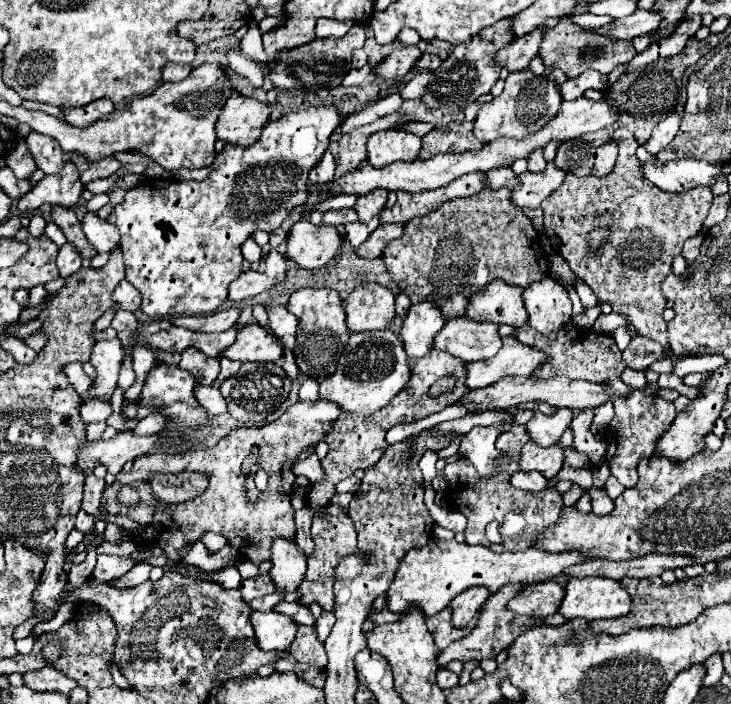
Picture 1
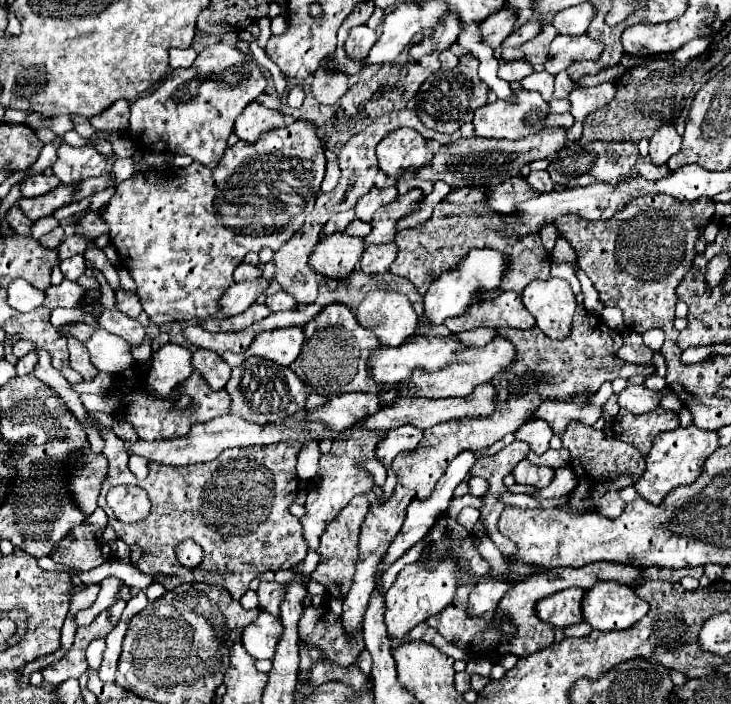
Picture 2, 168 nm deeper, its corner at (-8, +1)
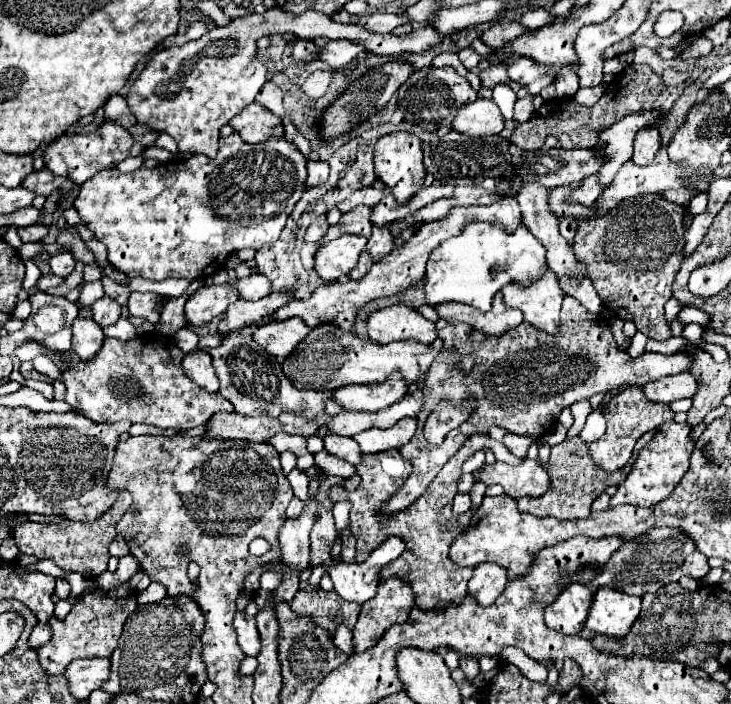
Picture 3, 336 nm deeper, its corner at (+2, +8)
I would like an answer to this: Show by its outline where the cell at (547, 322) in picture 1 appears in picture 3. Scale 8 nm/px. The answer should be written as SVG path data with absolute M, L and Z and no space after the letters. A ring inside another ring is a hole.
M545 272L541 280L531 284L529 288L505 286L503 302L509 308L519 308L527 322L535 328L553 334L559 326L559 310L563 302L563 290L559 288L559 280L553 272Z

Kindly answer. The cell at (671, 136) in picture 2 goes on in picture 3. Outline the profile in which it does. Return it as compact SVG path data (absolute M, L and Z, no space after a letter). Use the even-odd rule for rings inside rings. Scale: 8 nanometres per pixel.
M657 128L641 130L637 134L637 138L635 138L633 162L637 162L637 166L647 166L649 162L653 162L659 146L661 146L661 138L659 138L659 130Z

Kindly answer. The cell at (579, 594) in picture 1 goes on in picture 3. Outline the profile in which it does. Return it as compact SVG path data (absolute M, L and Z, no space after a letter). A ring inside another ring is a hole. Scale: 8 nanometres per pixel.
M601 588L595 592L585 628L617 638L629 634L639 614L641 614L641 598L611 588Z

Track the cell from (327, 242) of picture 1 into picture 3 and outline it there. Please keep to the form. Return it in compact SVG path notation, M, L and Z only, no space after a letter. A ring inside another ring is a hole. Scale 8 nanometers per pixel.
M343 234L337 240L331 240L315 254L315 270L325 282L335 282L339 276L349 274L357 262L361 252L365 250L367 238L355 234Z

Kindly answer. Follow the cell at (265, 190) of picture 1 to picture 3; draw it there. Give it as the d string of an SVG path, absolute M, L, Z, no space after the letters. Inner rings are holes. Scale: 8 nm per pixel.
M235 132L227 138L219 138L219 152L215 158L191 156L189 160L163 162L127 174L119 170L101 170L81 186L73 208L95 238L107 246L107 260L111 266L129 278L147 278L155 282L165 278L203 280L225 266L229 254L241 248L257 250L279 238L285 220L305 190L305 164L307 160L303 154L285 138L273 136L263 144L247 144Z

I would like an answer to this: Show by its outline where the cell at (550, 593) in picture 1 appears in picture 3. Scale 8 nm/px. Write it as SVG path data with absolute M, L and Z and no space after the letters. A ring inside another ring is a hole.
M569 584L561 596L545 608L545 624L563 634L579 634L589 614L593 590L585 584Z

